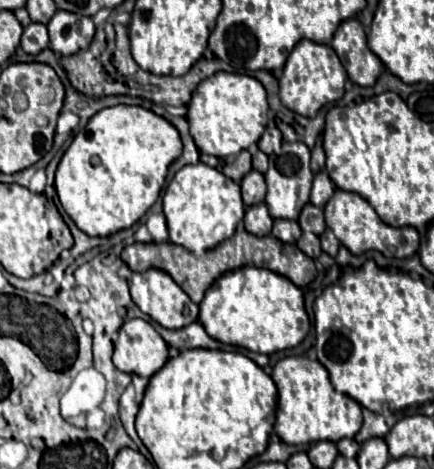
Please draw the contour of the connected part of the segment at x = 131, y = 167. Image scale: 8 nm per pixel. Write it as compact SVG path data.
M116 105L98 111L74 137L56 169L56 193L76 223L90 237L108 237L132 227L160 197L168 167L182 153L182 141L172 123L152 111Z

